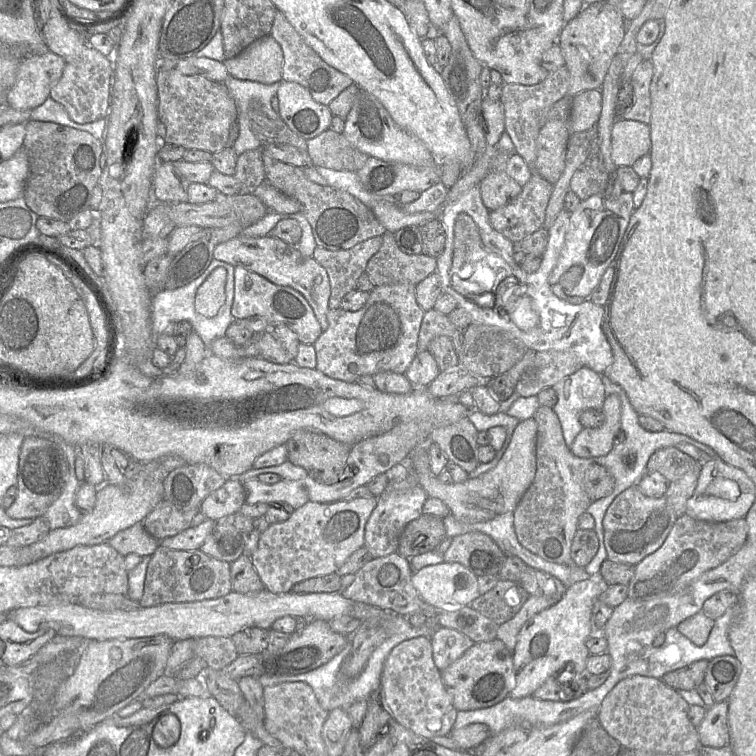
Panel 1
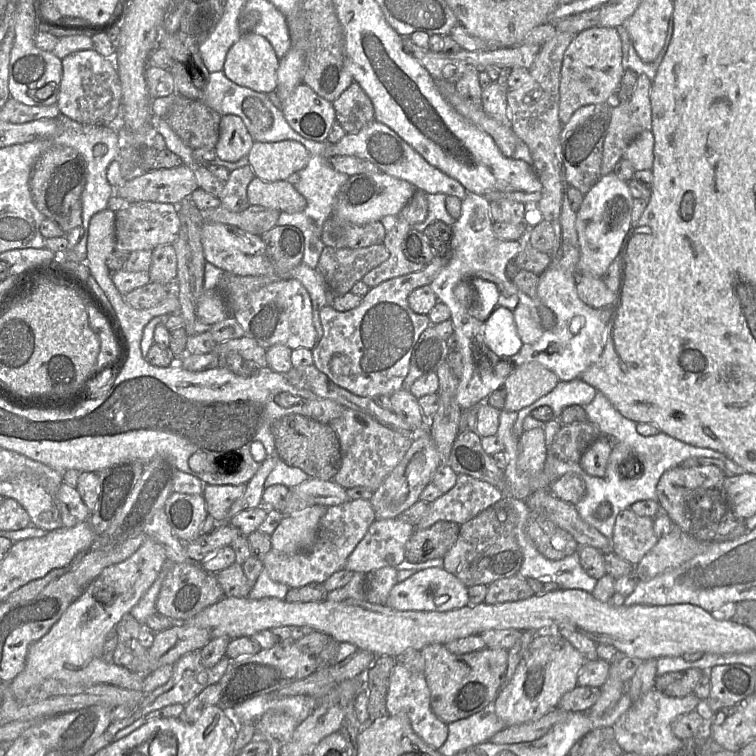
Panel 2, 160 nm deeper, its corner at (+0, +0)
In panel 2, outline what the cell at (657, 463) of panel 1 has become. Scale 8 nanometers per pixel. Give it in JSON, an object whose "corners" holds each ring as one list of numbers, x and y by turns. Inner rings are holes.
{"corners":[[699,464,689,468,677,466,665,471,656,486,661,510,667,513,680,530,701,541,718,542,742,536,747,531,745,520,736,517,726,501,723,487,725,476,724,472,714,465]]}

